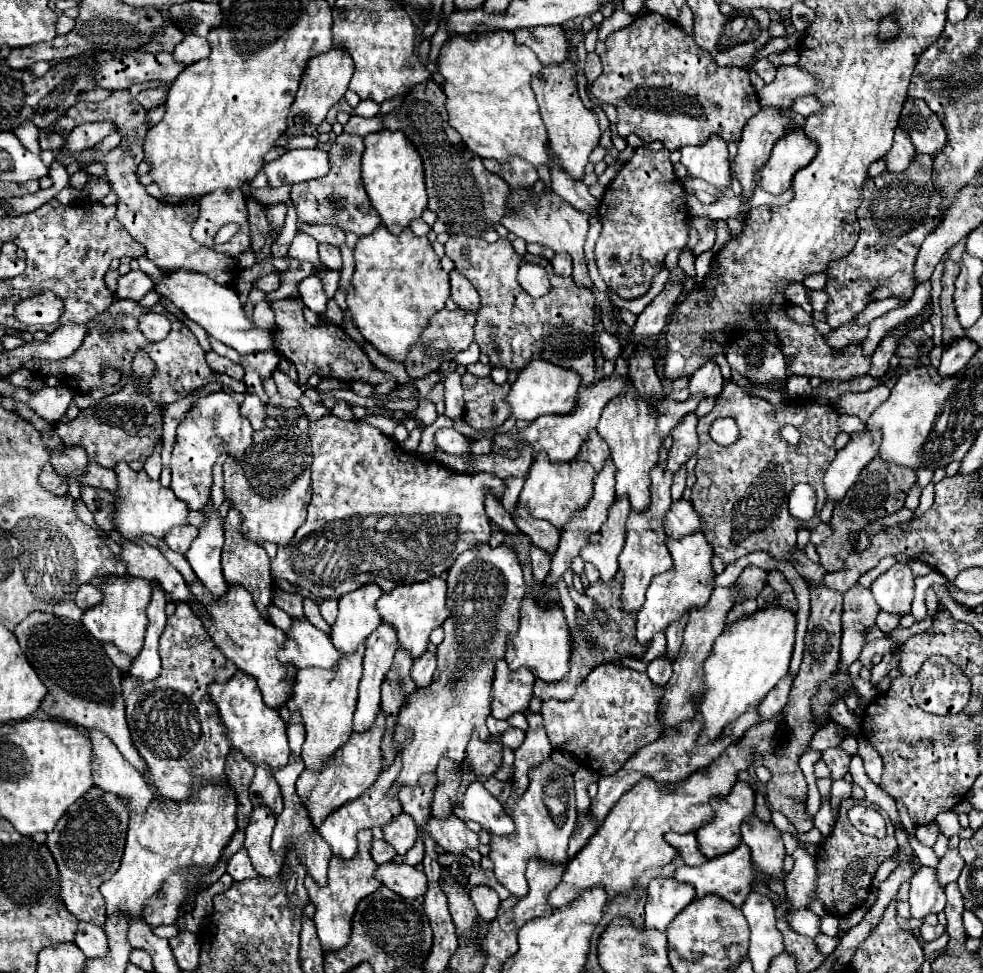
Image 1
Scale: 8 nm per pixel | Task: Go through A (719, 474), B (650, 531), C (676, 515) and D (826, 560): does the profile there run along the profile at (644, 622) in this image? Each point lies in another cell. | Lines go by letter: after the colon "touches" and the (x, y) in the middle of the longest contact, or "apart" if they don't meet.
A: touches (707, 540)
B: touches (658, 574)
C: touches (682, 536)
D: apart

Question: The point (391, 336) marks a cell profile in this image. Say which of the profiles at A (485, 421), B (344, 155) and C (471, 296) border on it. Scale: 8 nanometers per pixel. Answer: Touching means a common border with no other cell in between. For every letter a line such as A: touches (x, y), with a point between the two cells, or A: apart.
A: apart
B: touches (370, 233)
C: touches (449, 285)

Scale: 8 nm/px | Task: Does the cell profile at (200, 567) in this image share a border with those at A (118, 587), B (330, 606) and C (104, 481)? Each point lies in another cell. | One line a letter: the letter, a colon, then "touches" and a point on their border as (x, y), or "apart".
A: apart
B: apart
C: apart

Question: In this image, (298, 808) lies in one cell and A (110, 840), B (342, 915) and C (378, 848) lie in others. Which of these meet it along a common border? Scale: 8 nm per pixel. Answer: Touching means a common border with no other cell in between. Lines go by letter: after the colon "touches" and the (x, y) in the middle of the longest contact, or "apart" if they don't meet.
A: apart
B: touches (327, 875)
C: apart

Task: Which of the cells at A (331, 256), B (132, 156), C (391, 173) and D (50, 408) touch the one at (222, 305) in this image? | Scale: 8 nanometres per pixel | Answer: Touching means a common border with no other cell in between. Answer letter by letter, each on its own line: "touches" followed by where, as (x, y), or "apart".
A: apart
B: touches (205, 275)
C: apart
D: apart

